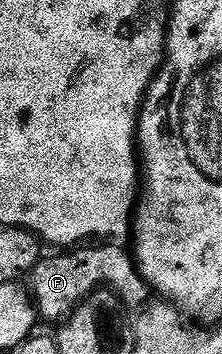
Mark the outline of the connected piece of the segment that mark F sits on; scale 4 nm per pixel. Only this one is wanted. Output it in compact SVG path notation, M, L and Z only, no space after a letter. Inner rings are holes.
M93 244L88 248L78 249L76 252L57 252L54 258L42 256L37 265L27 275L27 286L31 291L34 306L37 307L38 315L54 324L60 324L73 313L78 302L89 297L94 290L102 285L105 278L105 270L113 270L113 283L111 289L122 303L126 306L139 306L148 297L151 291L146 282L138 273L136 263L129 259L117 258L117 250L109 246L104 250L104 245Z

